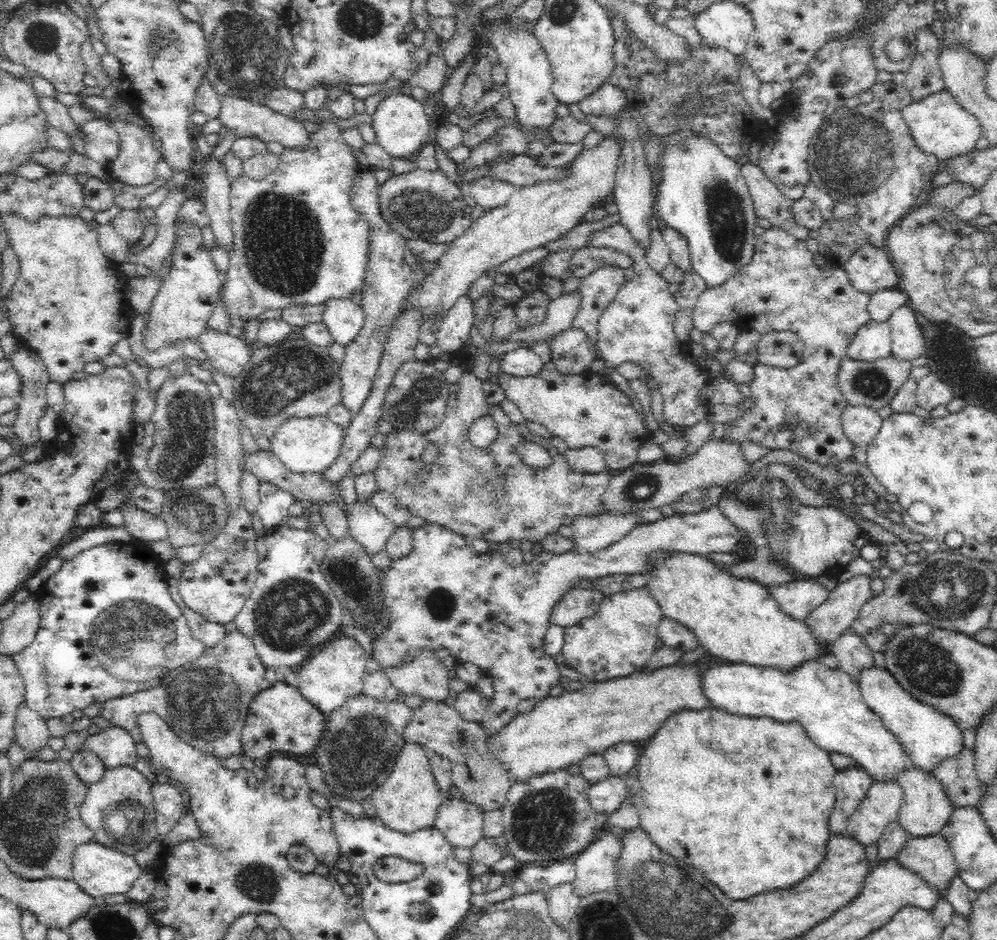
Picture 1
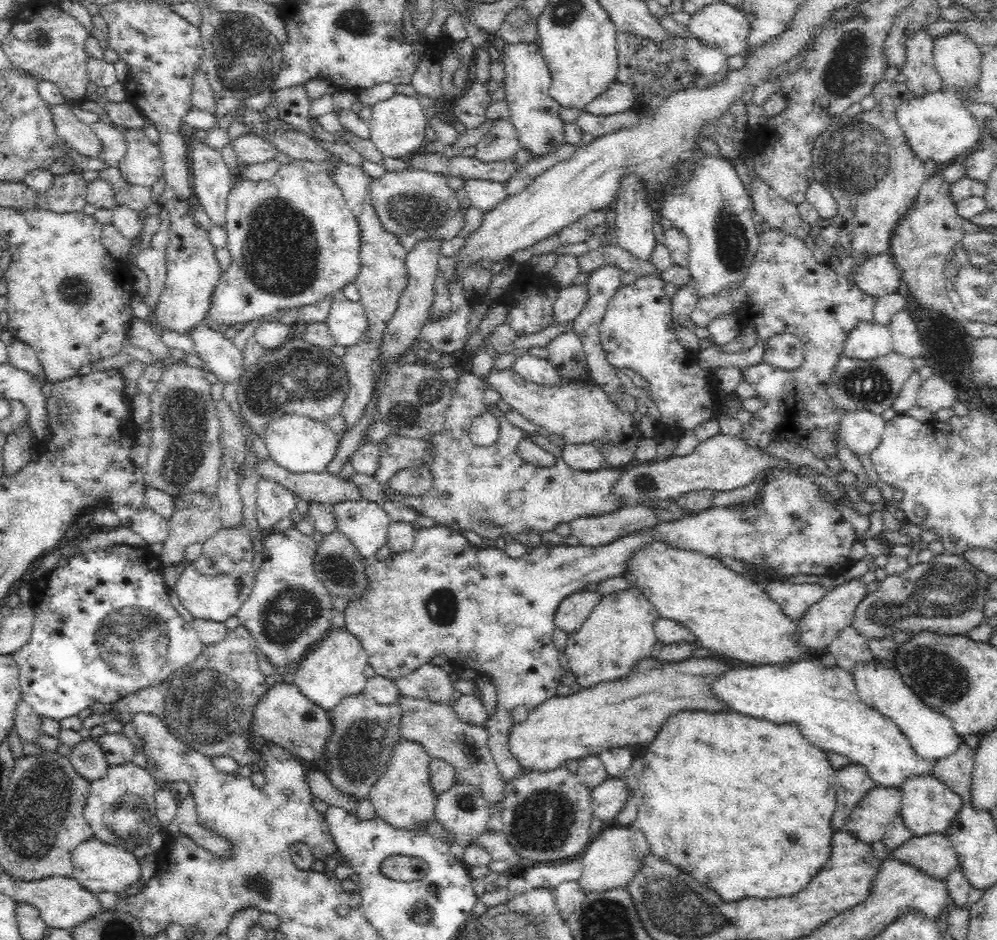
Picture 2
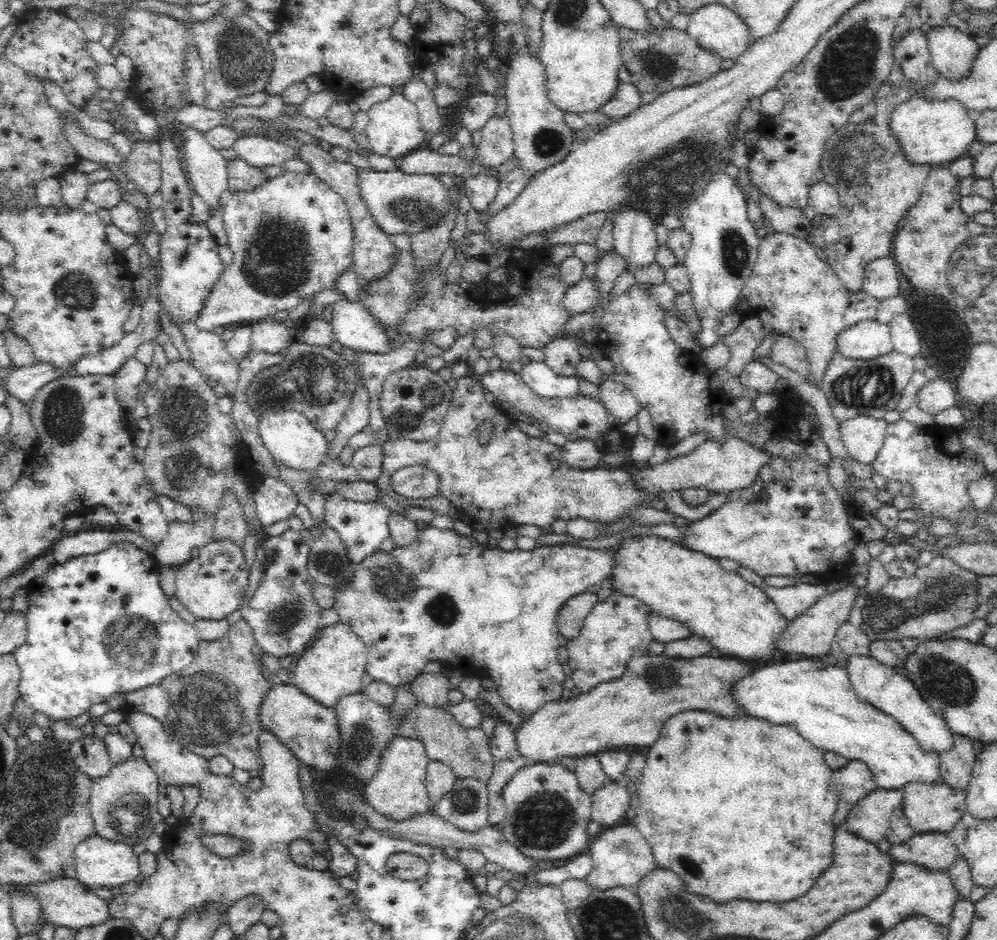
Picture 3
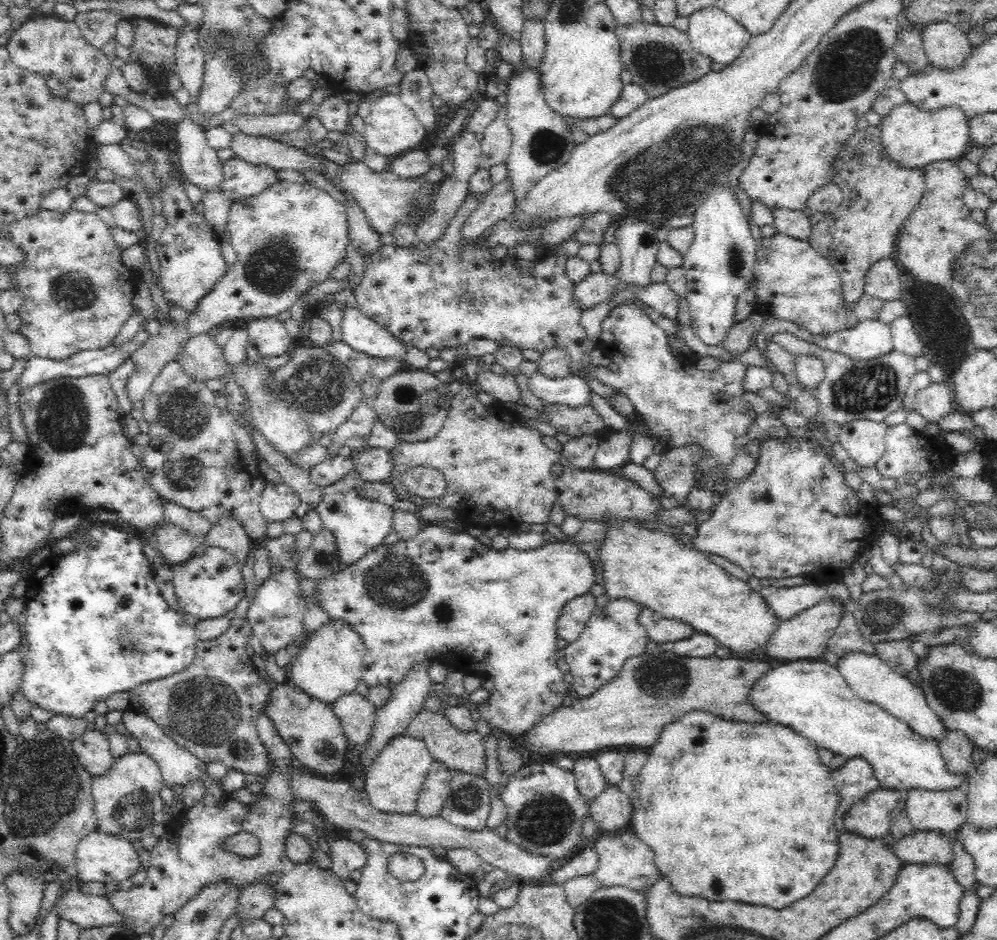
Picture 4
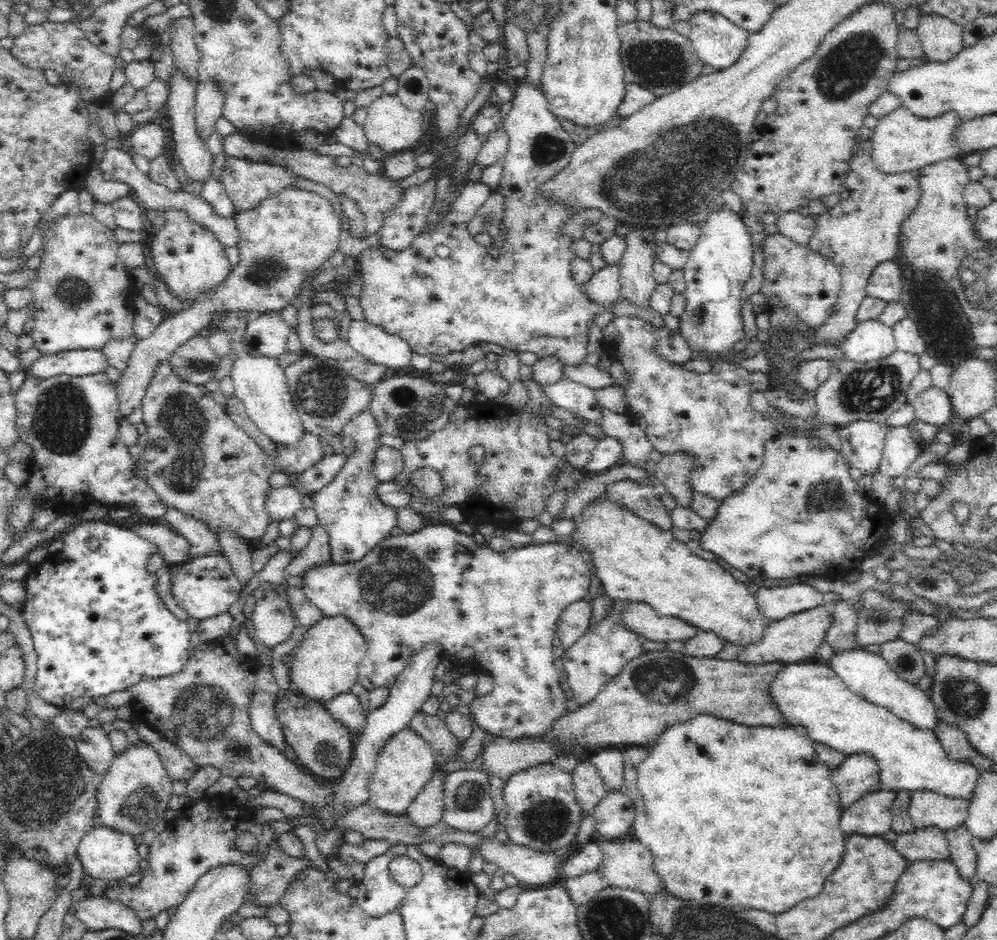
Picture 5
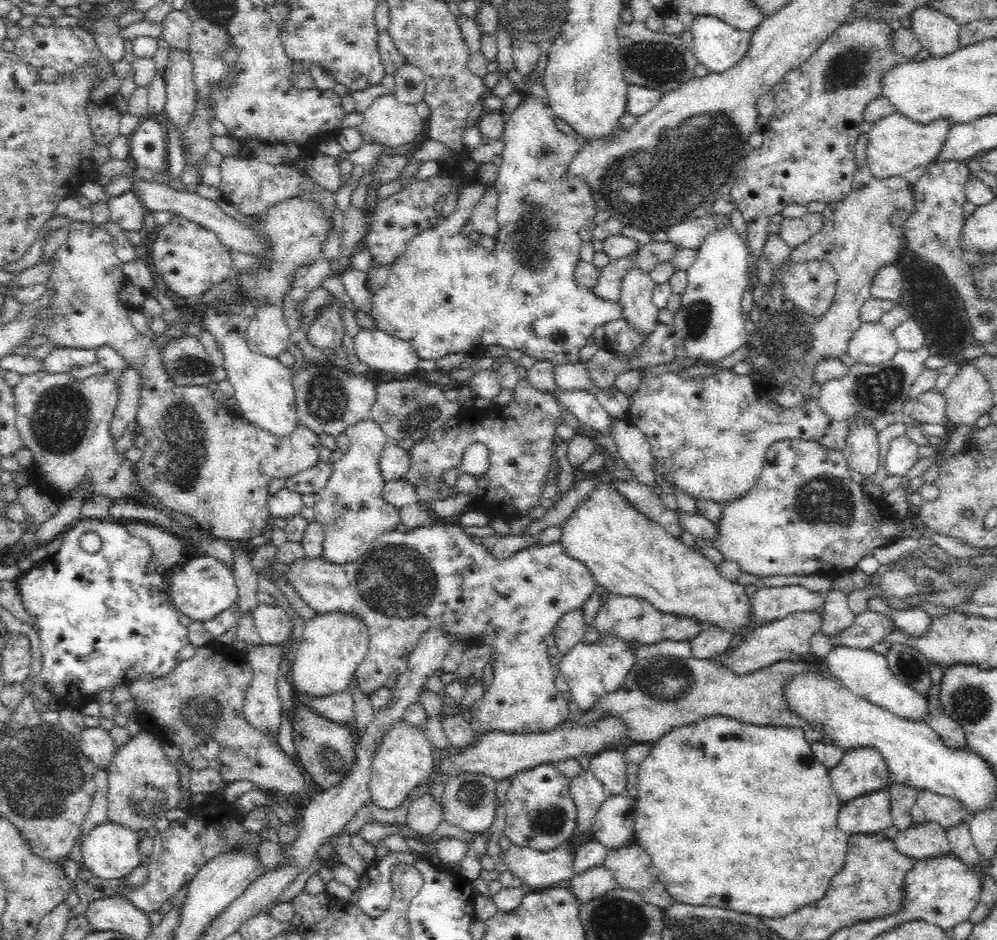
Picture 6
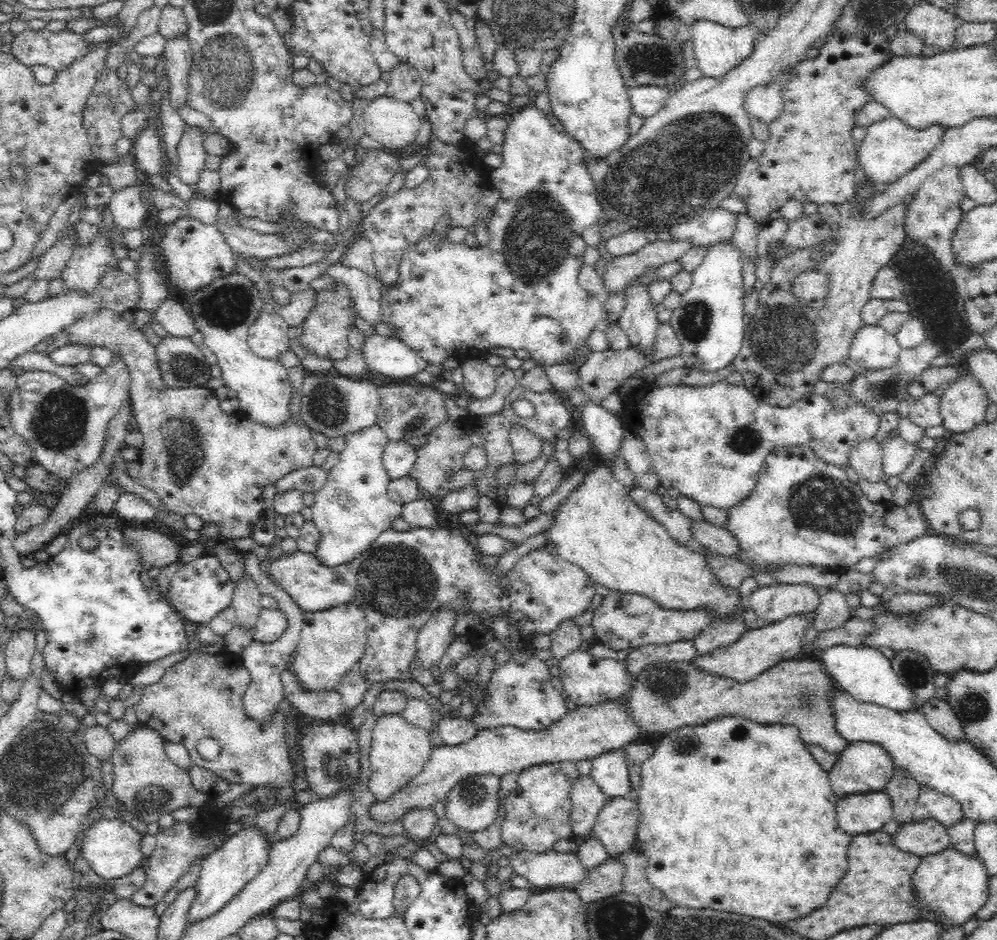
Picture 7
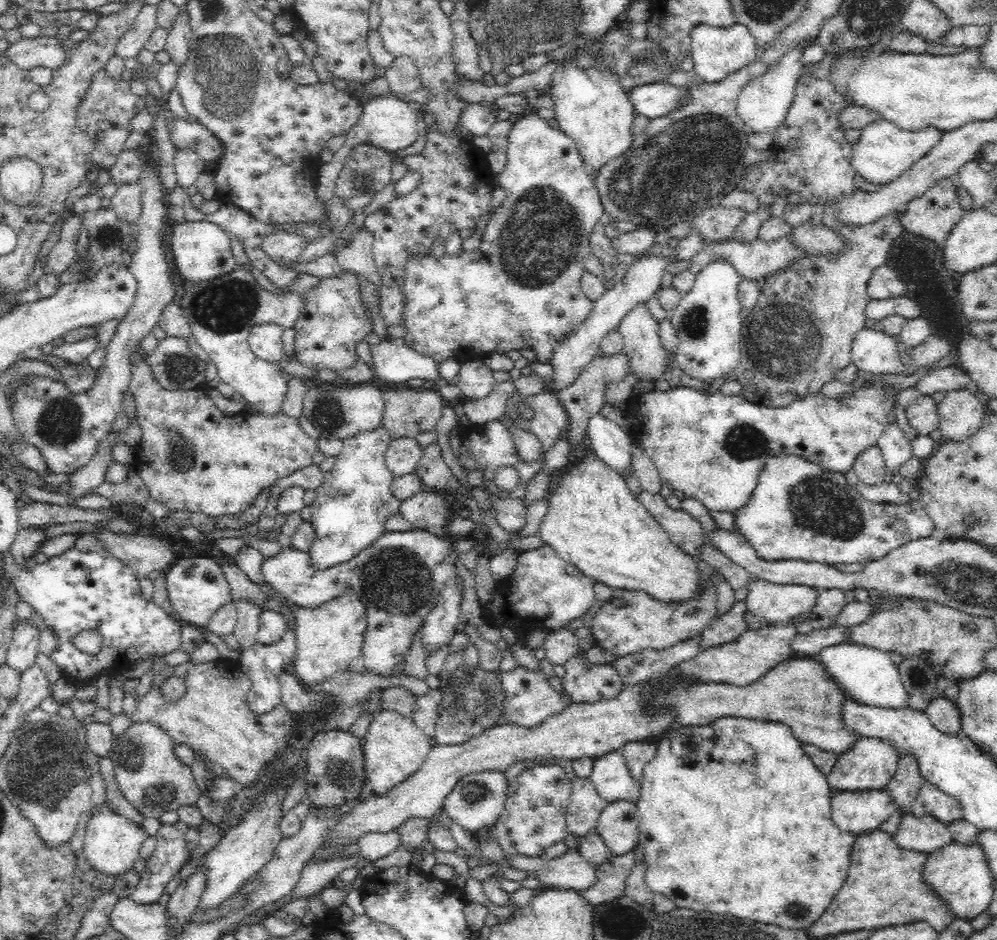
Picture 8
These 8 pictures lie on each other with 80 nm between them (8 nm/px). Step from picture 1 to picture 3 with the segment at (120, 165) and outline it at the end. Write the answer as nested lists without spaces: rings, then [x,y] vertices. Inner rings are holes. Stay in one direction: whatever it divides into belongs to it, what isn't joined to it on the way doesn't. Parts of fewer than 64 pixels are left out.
[[[130,138],[132,152],[124,159],[120,172],[147,195],[158,192],[161,187],[161,149],[153,141]]]

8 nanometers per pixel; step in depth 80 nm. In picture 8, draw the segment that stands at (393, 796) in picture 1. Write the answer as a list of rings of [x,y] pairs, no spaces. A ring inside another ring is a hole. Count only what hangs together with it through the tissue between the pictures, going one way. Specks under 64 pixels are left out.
[[[385,711],[375,713],[363,742],[365,776],[373,794],[384,796],[410,778],[426,760],[431,749],[429,737],[410,717]]]

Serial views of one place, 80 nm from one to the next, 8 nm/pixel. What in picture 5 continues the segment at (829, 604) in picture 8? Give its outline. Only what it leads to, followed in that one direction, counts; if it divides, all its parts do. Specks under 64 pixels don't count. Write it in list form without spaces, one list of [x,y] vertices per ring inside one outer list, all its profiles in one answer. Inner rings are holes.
[[[840,600],[832,608],[834,621],[826,634],[826,644],[830,644],[832,650],[840,654],[844,650],[858,649],[857,638],[857,614],[852,607]]]

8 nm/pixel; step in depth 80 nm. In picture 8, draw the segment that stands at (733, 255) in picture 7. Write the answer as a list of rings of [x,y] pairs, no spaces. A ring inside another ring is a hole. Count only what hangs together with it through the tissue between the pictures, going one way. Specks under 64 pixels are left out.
[[[716,257],[706,263],[696,274],[692,288],[683,295],[679,305],[670,313],[679,344],[675,359],[687,376],[710,382],[726,376],[740,361],[740,330],[743,305],[738,299],[738,286],[743,277],[726,257]]]

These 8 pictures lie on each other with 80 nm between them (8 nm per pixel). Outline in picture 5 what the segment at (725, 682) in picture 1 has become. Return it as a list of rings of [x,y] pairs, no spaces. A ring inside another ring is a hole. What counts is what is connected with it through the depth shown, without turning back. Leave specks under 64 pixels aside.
[[[787,663],[769,682],[768,699],[776,712],[791,727],[805,734],[812,742],[828,746],[842,754],[867,754],[876,763],[879,776],[879,788],[890,791],[931,790],[949,797],[971,799],[978,769],[972,763],[956,764],[943,751],[941,742],[934,732],[918,730],[909,722],[898,718],[891,710],[872,704],[853,694],[845,682],[832,670],[828,663],[800,664]]]

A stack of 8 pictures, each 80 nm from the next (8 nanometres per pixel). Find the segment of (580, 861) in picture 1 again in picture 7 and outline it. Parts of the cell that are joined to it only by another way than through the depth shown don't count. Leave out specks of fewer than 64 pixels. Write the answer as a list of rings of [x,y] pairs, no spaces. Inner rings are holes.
[[[636,847],[621,852],[610,859],[619,862],[623,866],[621,883],[624,892],[635,894],[644,905],[661,913],[670,910],[675,905],[668,900],[662,890],[650,884],[645,871],[649,865],[647,858]]]

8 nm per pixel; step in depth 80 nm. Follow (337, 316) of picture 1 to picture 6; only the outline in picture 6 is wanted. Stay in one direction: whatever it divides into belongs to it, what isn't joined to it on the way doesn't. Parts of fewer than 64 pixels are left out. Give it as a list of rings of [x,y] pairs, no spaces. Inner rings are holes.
[[[358,326],[353,341],[360,360],[382,377],[393,373],[410,374],[419,369],[420,359],[411,344],[378,327],[370,330]]]

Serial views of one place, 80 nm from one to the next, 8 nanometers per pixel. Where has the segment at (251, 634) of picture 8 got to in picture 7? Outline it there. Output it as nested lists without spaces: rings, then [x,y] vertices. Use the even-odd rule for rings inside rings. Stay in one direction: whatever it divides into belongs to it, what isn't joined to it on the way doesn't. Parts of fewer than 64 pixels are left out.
[[[242,566],[242,576],[238,578],[238,584],[235,584],[234,599],[231,606],[234,608],[237,625],[246,630],[255,630],[256,622],[261,606],[261,593],[258,584],[250,577],[246,566]]]

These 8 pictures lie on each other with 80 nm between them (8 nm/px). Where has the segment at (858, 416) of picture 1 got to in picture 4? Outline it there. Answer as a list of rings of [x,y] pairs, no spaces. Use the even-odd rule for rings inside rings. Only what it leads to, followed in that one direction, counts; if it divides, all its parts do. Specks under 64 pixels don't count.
[[[852,419],[841,425],[838,440],[854,462],[861,467],[874,467],[885,449],[888,426],[872,419]]]

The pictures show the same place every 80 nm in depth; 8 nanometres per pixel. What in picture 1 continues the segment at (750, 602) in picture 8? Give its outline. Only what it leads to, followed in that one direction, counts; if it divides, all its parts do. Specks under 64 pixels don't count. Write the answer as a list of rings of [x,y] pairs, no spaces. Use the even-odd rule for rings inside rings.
[[[811,578],[771,588],[770,593],[784,614],[798,621],[806,621],[812,610],[824,604],[831,594]]]

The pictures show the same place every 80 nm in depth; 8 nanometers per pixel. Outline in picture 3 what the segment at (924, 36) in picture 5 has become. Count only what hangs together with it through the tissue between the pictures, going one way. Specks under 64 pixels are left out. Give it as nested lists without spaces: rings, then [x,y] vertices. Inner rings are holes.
[[[946,25],[932,27],[927,37],[932,64],[941,78],[954,83],[972,75],[972,66],[981,49],[973,34]]]

